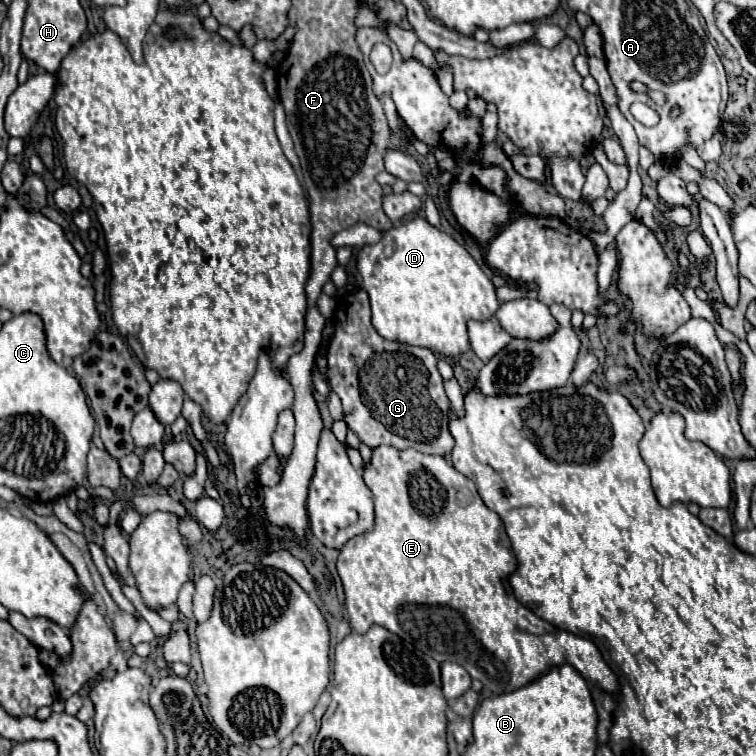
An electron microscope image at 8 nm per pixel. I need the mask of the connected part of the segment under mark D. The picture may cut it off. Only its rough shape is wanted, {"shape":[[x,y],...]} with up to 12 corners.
{"shape":[[415,215],[357,257],[373,327],[455,359],[493,281]]}

